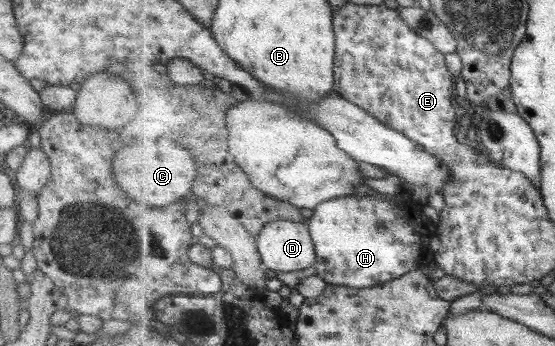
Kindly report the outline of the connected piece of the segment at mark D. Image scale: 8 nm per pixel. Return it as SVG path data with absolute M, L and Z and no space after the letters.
M279 220L267 224L256 237L259 254L270 273L299 272L315 266L315 241L307 223Z

